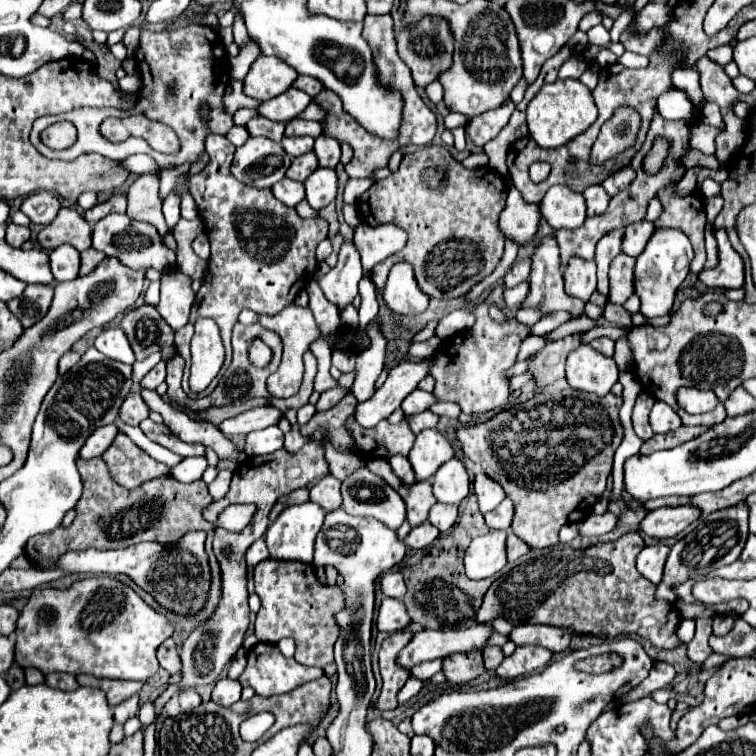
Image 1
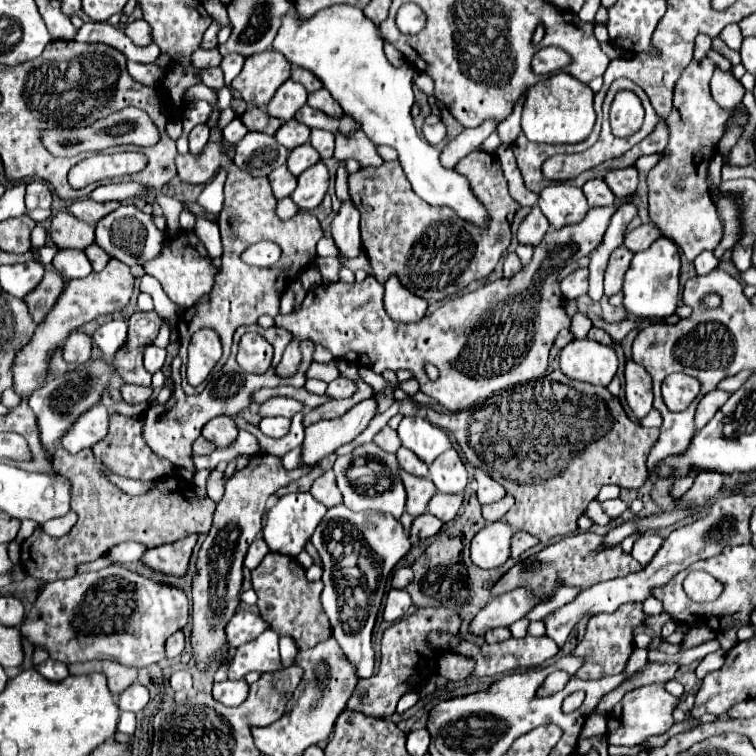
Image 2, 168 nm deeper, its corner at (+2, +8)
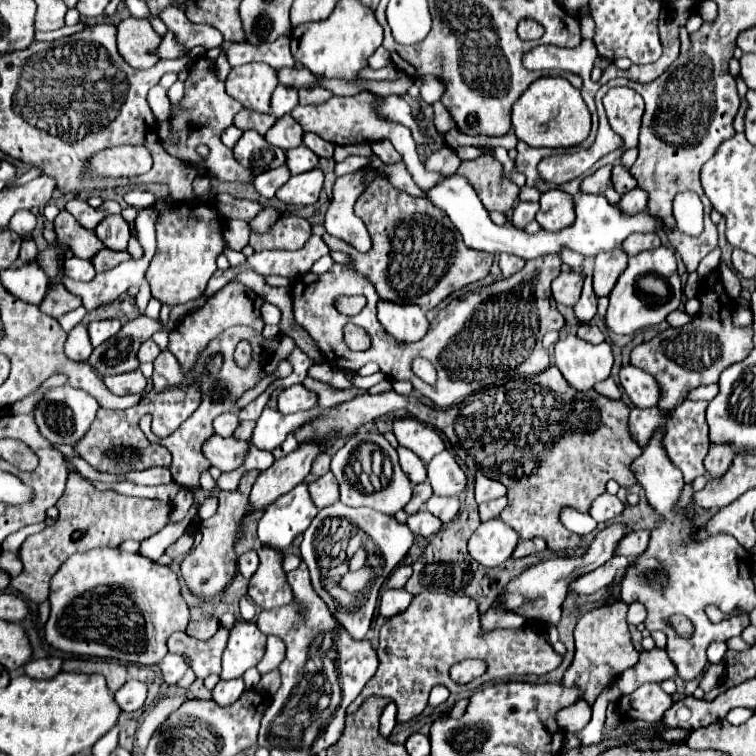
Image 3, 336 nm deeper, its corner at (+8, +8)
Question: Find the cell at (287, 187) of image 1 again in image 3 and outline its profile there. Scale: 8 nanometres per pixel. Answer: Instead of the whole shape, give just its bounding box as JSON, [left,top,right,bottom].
[254,165,290,199]

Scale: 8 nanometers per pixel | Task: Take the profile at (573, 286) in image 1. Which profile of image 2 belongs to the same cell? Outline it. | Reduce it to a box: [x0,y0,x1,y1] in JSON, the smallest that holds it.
[560,269,588,299]

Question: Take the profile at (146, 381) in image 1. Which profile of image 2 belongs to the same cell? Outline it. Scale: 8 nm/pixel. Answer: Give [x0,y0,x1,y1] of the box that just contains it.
[144,345,166,373]

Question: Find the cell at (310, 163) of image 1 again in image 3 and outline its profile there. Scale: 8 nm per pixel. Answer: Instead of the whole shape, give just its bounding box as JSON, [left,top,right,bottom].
[286,145,318,175]

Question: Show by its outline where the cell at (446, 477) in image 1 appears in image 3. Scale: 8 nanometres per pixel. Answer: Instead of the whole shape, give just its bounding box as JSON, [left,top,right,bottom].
[428,451,466,495]

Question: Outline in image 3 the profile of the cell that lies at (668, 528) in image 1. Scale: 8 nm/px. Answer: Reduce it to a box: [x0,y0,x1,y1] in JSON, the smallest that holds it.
[704,447,734,479]

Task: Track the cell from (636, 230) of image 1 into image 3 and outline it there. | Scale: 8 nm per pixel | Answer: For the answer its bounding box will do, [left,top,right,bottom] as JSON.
[622,233,660,255]

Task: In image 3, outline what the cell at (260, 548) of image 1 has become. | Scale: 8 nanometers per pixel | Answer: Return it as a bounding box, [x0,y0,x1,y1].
[238,549,258,579]

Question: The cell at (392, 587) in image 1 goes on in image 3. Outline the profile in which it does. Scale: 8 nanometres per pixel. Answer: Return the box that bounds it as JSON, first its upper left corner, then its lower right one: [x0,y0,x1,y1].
[386,565,412,589]

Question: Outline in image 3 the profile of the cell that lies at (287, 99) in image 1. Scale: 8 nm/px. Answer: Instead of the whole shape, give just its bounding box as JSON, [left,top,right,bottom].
[270,85,298,117]

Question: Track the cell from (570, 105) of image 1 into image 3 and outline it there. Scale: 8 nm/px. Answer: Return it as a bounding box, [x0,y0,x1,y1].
[512,77,590,147]

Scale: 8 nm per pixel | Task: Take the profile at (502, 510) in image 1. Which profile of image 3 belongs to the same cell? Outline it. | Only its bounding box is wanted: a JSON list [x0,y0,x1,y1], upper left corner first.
[480,497,508,521]

